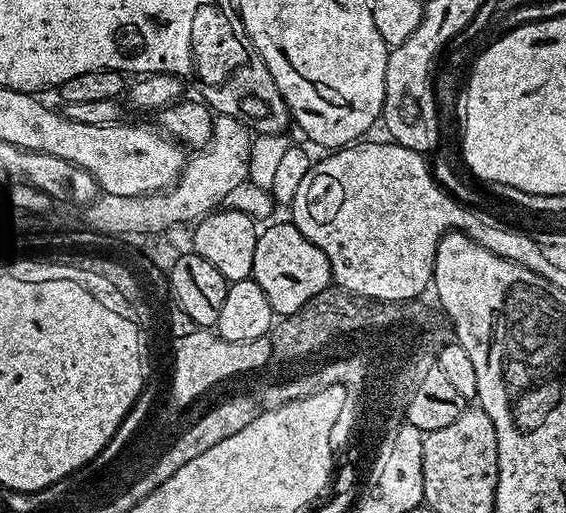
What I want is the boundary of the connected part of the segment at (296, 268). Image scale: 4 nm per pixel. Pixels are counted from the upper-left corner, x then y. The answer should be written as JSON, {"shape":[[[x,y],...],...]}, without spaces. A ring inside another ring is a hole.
{"shape":[[[270,222],[265,228],[270,227],[258,234],[251,278],[259,285],[259,289],[263,289],[263,293],[267,293],[267,301],[271,301],[274,312],[284,317],[303,309],[311,297],[327,290],[331,286],[333,274],[327,253],[323,253],[319,245],[307,241],[307,237],[299,233],[293,222],[275,222]]]}

